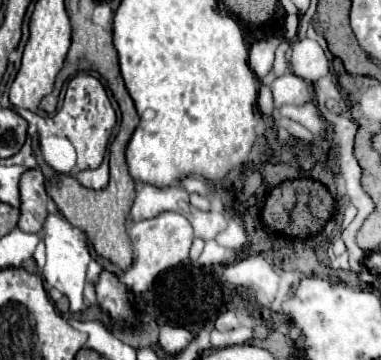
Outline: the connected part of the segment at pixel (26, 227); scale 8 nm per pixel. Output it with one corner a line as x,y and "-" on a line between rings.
27,169
19,181
19,221
17,227
27,233
37,233
47,217
45,213
45,179
39,169

